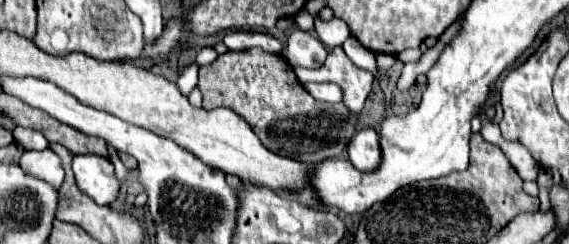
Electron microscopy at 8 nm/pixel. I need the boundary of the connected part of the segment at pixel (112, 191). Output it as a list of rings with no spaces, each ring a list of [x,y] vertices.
[[[75,155],[73,173],[77,187],[97,205],[109,205],[115,201],[119,181],[113,173],[113,163],[109,159],[97,155]]]

